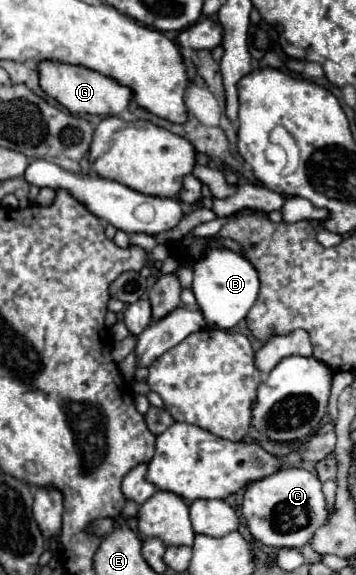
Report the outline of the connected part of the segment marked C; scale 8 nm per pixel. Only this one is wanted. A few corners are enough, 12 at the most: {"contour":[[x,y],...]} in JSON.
{"contour":[[283,467],[245,489],[259,543],[301,549],[329,523],[315,473]]}

